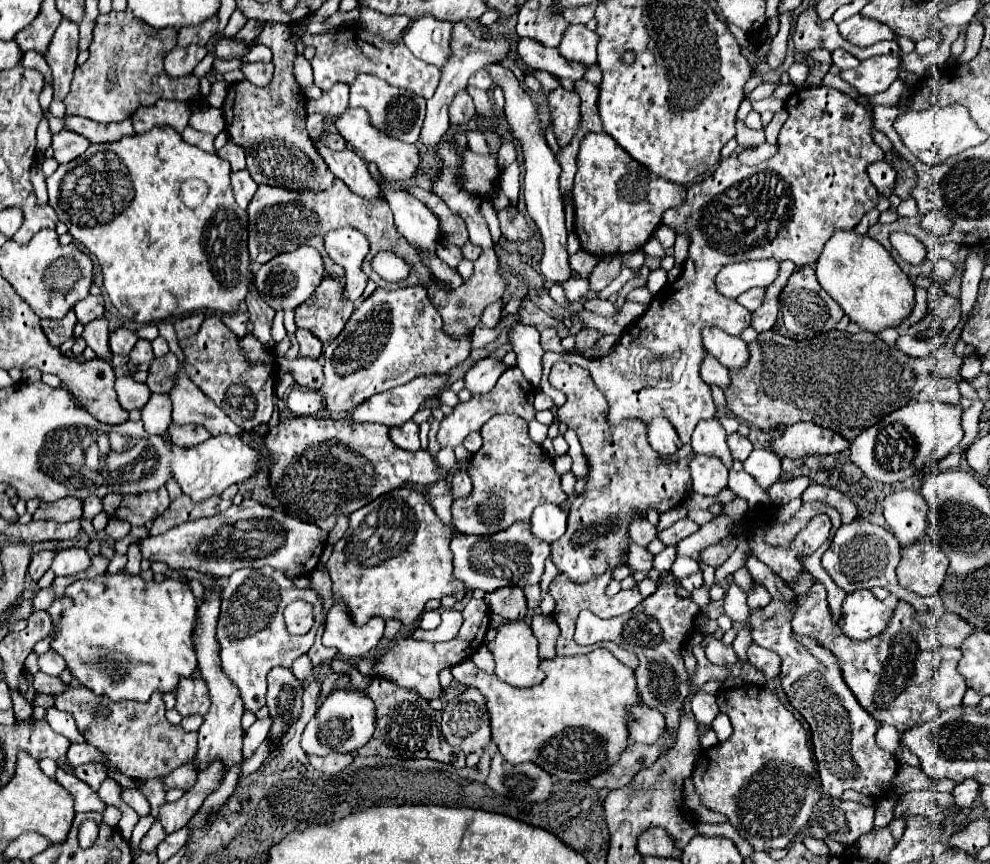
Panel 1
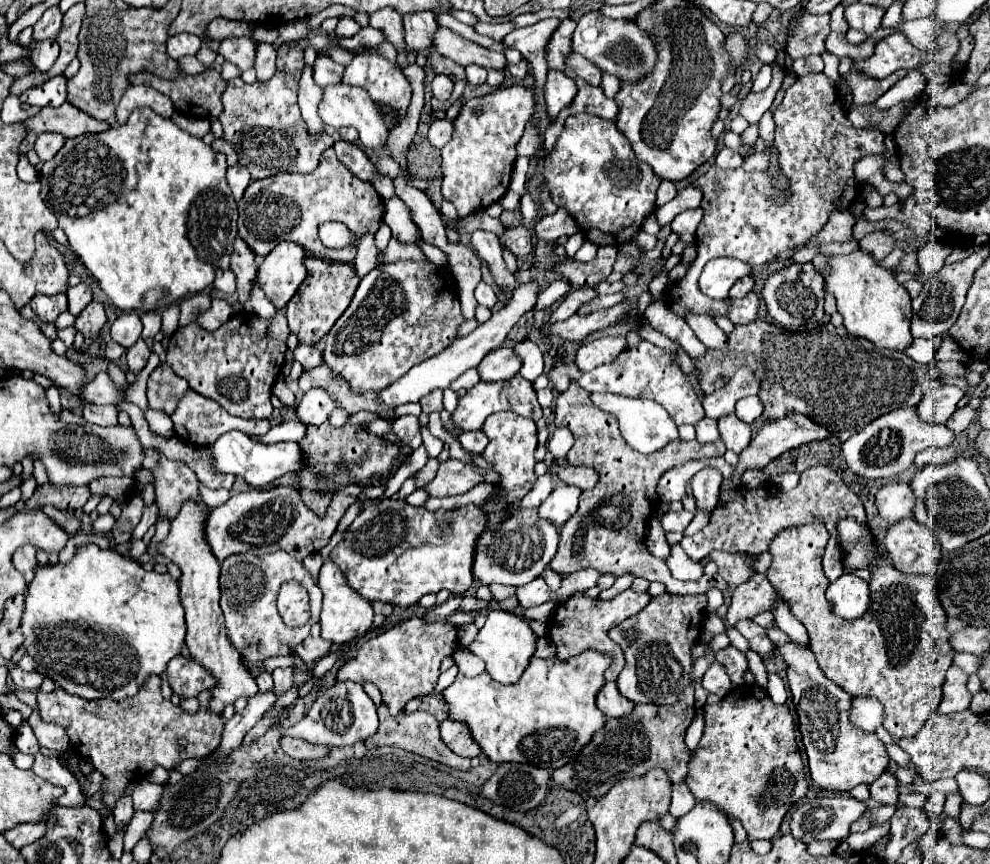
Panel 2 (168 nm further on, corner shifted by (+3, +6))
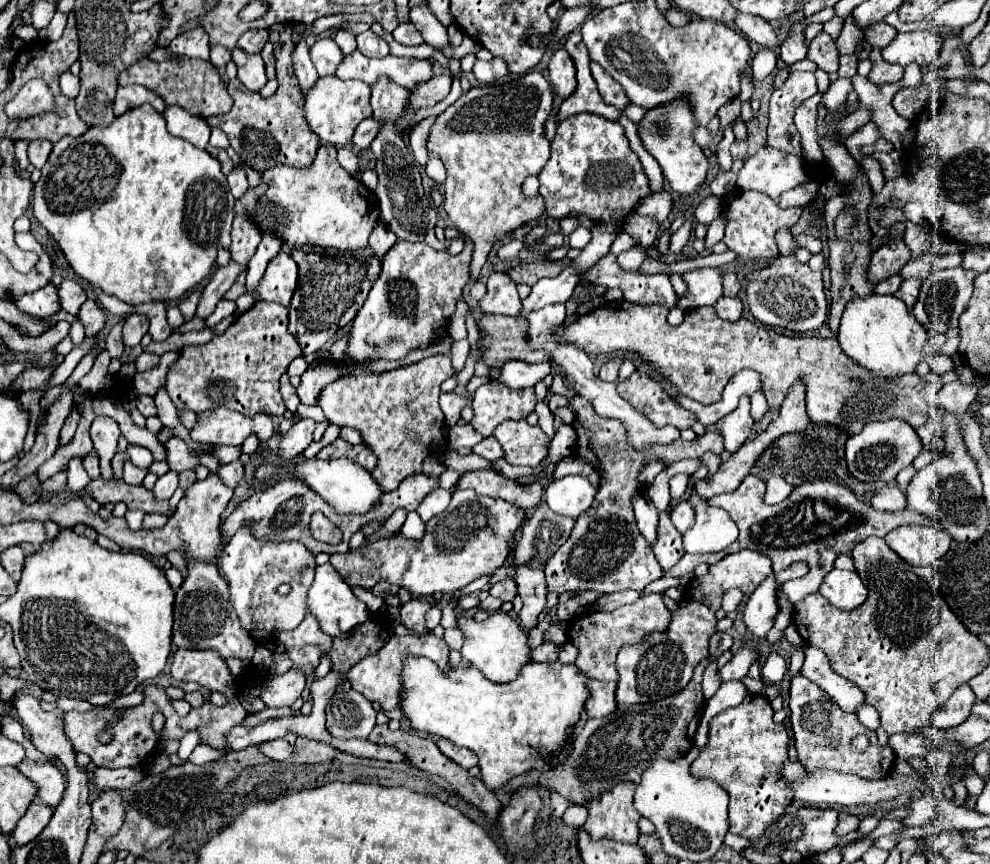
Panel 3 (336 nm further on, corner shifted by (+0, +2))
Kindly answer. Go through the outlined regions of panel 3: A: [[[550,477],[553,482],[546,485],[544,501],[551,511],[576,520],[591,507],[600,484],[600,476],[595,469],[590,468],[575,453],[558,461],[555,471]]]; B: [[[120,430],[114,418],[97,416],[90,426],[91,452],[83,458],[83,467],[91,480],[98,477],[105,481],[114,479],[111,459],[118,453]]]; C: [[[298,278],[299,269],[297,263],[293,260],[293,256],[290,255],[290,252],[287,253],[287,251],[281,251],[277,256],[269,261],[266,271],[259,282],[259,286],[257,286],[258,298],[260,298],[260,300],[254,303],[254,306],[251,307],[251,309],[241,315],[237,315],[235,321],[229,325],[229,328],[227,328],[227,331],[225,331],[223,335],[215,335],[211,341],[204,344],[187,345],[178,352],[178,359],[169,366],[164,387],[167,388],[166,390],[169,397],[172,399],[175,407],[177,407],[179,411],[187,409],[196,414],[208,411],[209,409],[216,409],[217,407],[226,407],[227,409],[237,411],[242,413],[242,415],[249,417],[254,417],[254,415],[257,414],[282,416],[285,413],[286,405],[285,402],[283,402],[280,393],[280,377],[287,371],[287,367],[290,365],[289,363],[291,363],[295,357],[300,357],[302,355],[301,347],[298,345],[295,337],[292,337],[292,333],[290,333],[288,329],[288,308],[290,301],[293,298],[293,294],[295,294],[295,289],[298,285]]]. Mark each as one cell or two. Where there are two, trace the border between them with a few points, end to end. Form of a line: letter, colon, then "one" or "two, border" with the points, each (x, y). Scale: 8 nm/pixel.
A: two, border (553, 479), (561, 478), (568, 474), (581, 474), (597, 488)
B: two, border (91, 450), (99, 459), (99, 471), (102, 476)
C: two, border (260, 300), (274, 301), (287, 308)

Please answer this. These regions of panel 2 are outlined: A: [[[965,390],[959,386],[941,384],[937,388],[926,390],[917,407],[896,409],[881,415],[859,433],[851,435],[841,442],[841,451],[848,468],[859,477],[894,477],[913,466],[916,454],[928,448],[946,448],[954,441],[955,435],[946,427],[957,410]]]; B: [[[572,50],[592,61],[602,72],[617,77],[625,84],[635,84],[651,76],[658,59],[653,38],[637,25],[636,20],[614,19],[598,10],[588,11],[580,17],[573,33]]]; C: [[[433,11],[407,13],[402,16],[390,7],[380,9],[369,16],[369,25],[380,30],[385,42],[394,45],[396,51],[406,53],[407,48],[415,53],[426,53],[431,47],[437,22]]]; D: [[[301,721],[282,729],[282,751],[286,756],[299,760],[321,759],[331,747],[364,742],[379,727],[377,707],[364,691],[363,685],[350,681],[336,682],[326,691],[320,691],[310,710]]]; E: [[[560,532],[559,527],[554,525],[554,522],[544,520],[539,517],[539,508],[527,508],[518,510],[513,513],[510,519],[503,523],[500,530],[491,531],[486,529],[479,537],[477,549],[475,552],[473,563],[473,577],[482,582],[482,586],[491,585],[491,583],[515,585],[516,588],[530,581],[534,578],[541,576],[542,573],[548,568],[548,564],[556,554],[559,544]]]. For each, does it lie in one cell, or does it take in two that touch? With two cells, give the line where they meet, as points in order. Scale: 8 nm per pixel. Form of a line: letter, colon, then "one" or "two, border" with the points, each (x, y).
A: two, border (917, 407), (915, 410), (920, 419), (930, 424), (945, 425)
B: one
C: two, border (402, 16), (402, 35), (407, 47)
D: two, border (283, 736), (289, 735), (303, 738), (309, 742), (323, 744), (328, 748)
E: one

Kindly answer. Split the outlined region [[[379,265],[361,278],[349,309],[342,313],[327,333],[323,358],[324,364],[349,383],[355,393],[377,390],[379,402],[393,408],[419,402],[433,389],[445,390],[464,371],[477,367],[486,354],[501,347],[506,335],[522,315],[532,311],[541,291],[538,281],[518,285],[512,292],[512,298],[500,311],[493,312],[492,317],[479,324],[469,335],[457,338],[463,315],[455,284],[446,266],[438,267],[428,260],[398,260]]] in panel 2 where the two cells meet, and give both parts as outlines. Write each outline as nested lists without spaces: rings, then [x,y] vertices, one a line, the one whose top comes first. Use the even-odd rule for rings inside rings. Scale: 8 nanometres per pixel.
[[[398,260],[379,265],[361,278],[349,309],[327,333],[323,351],[324,364],[349,383],[355,393],[382,391],[415,365],[441,353],[457,338],[458,327],[463,322],[461,303],[446,266],[438,267],[428,260]]]
[[[528,281],[518,285],[506,305],[500,311],[493,312],[492,317],[481,325],[479,324],[469,335],[456,338],[441,353],[415,365],[406,374],[403,374],[403,377],[399,377],[398,381],[395,381],[392,385],[387,385],[386,389],[379,391],[379,402],[395,408],[405,403],[419,402],[425,395],[430,394],[433,389],[445,390],[449,388],[450,384],[464,371],[471,369],[471,367],[477,367],[486,354],[501,347],[510,329],[518,323],[522,315],[526,315],[534,308],[538,294],[541,291],[540,287],[538,281]]]

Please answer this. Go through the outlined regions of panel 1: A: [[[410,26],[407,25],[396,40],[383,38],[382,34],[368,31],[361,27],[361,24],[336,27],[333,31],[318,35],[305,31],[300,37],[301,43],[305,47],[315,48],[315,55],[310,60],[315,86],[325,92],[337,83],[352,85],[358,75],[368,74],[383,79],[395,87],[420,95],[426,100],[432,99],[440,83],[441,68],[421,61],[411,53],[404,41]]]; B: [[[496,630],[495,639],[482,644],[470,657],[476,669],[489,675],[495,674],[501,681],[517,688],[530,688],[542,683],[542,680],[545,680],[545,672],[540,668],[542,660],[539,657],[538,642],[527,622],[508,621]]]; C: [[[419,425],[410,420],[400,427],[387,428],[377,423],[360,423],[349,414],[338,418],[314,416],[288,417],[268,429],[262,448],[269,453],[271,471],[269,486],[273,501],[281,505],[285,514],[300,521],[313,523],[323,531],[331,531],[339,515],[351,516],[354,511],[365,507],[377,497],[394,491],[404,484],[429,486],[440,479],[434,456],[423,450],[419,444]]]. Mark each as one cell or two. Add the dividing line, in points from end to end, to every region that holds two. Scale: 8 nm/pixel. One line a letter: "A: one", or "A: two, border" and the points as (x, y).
A: one
B: two, border (485, 643), (494, 661), (494, 673)
C: two, border (389, 429), (387, 431), (388, 436), (399, 447), (405, 450), (420, 448)

